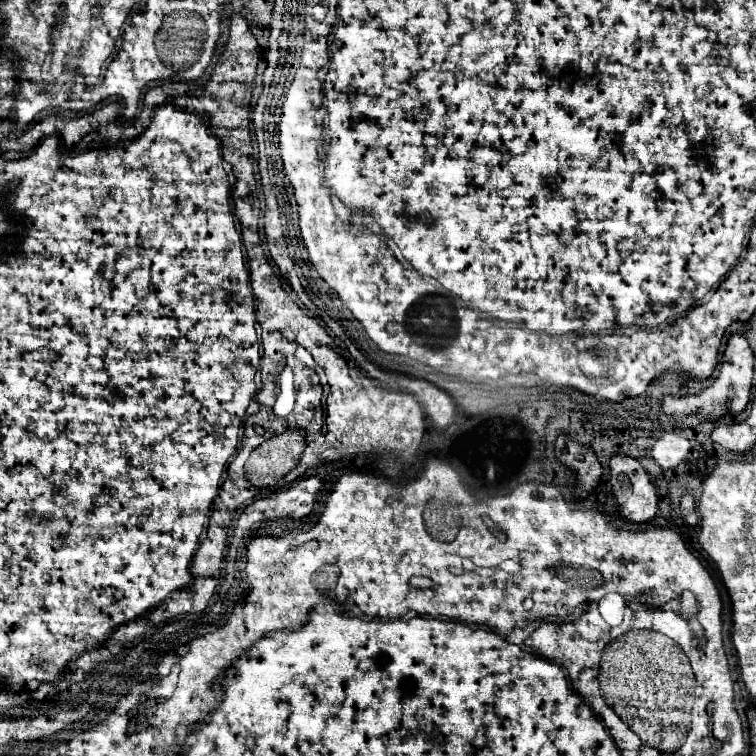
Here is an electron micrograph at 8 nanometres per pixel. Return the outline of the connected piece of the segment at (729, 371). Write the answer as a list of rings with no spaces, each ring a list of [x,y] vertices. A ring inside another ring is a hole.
[[[732,334],[728,339],[726,346],[726,360],[722,362],[720,368],[720,376],[716,378],[716,382],[712,386],[708,386],[702,392],[696,394],[688,394],[688,396],[672,396],[672,394],[664,394],[662,398],[662,412],[676,418],[676,426],[696,426],[702,420],[714,420],[720,418],[726,410],[730,410],[732,414],[740,414],[748,400],[750,400],[750,388],[752,388],[752,378],[754,378],[754,354],[752,348],[748,344],[748,340],[742,334]]]

